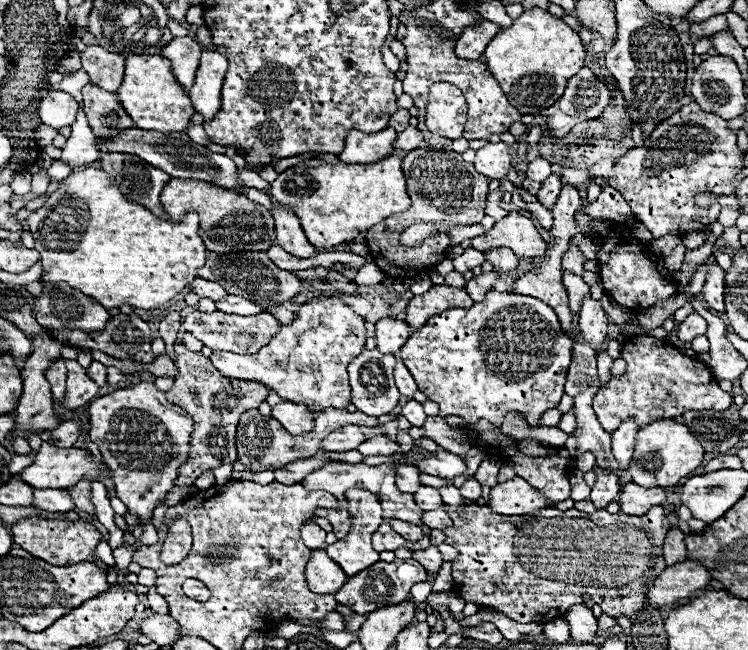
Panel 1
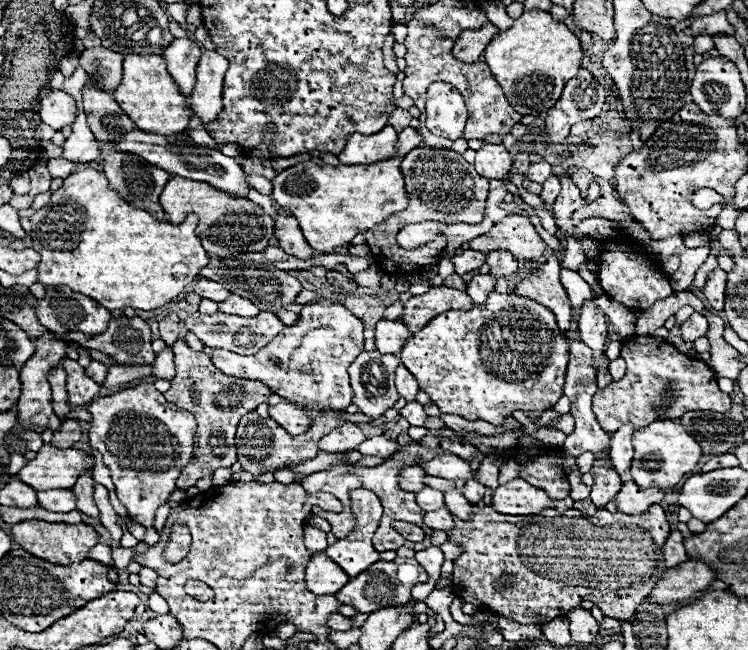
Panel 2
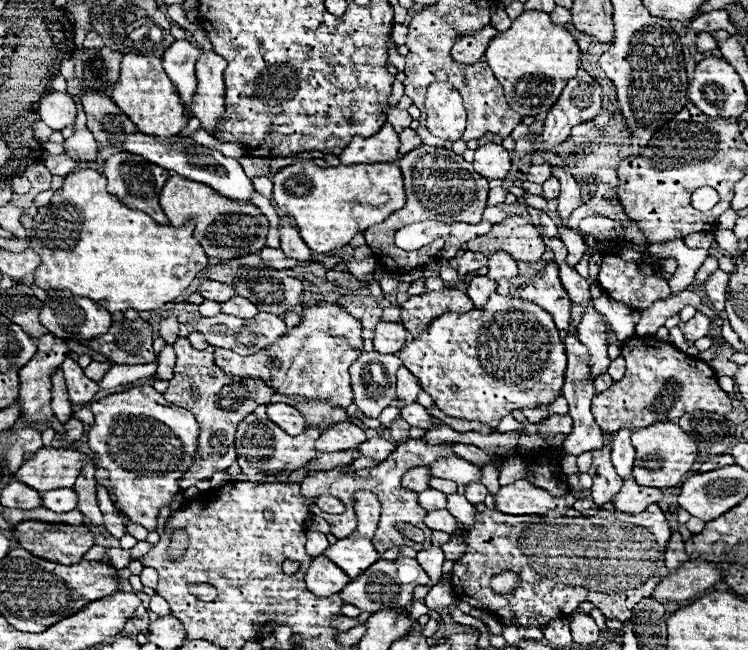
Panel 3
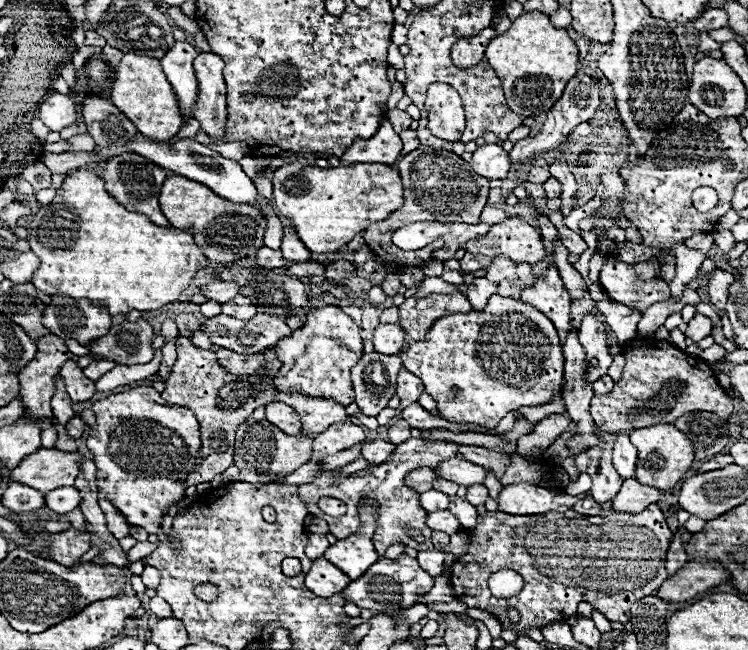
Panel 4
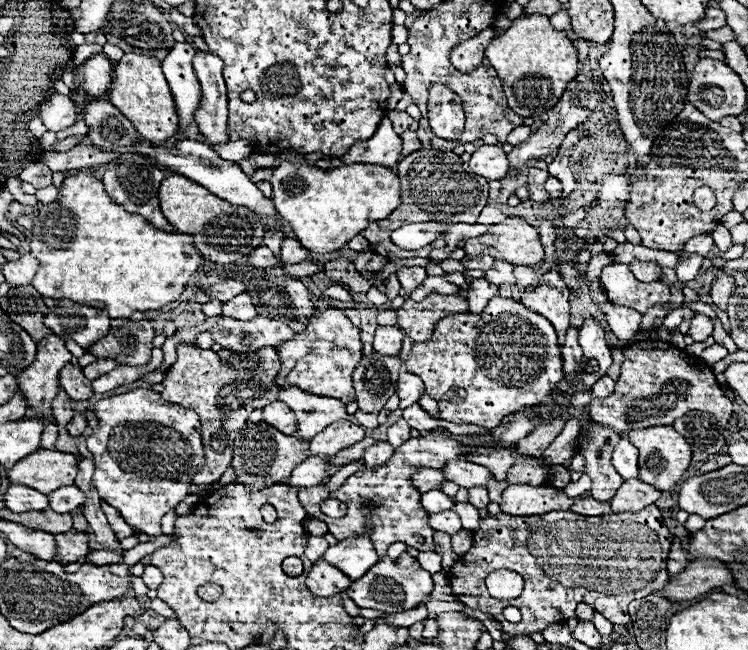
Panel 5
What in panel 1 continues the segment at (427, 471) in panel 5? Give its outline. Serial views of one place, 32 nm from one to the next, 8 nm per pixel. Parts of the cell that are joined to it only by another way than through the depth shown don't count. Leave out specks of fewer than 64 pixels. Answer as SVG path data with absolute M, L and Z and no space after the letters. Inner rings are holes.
M400 466L400 468L396 468L398 470L398 474L396 474L396 484L398 484L398 488L402 490L402 492L416 492L416 488L420 488L422 484L420 484L420 470L416 468L416 466Z

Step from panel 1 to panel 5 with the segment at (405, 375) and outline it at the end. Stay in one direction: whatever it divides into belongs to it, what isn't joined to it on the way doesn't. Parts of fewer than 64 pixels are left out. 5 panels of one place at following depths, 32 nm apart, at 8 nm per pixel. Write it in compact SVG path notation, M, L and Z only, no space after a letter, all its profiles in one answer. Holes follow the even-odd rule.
M400 372L398 378L398 398L400 398L400 408L404 410L406 406L412 406L420 400L420 396L424 394L424 384L418 376L410 374L410 372Z

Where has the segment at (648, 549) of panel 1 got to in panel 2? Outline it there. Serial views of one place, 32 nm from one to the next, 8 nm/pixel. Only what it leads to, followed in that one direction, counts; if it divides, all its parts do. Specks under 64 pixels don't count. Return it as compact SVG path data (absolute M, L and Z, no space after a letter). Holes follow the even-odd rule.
M652 504L648 512L638 516L628 516L620 512L610 514L606 510L600 510L600 524L594 524L588 516L500 516L500 512L494 512L488 506L474 506L472 520L468 524L456 520L456 528L448 532L450 540L462 546L460 558L454 560L452 590L464 602L516 620L518 624L548 624L554 618L566 616L584 600L594 602L604 612L604 616L628 620L634 614L636 606L650 596L660 576L668 570L664 566L662 554L668 534L670 526L664 510L658 504ZM502 574L512 574L514 584L508 590L494 590L492 582ZM566 582L592 582L592 588L572 586Z

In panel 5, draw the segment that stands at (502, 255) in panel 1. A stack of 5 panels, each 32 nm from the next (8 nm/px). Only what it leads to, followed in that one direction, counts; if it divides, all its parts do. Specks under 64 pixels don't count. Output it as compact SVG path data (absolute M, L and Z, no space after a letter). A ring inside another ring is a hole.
M496 260L494 266L486 272L484 278L486 278L490 284L496 284L496 286L502 286L502 284L516 284L514 266L510 266L510 264L504 262L504 260Z

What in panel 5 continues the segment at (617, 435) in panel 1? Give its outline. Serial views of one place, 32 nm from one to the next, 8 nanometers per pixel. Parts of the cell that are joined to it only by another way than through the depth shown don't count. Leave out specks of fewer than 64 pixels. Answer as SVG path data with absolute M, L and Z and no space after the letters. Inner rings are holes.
M622 438L612 454L612 464L618 470L618 474L624 480L638 478L638 450L628 442L628 438Z

